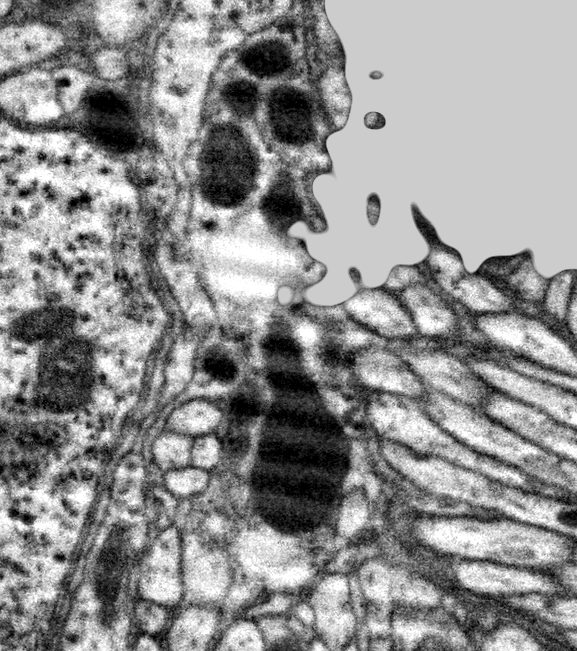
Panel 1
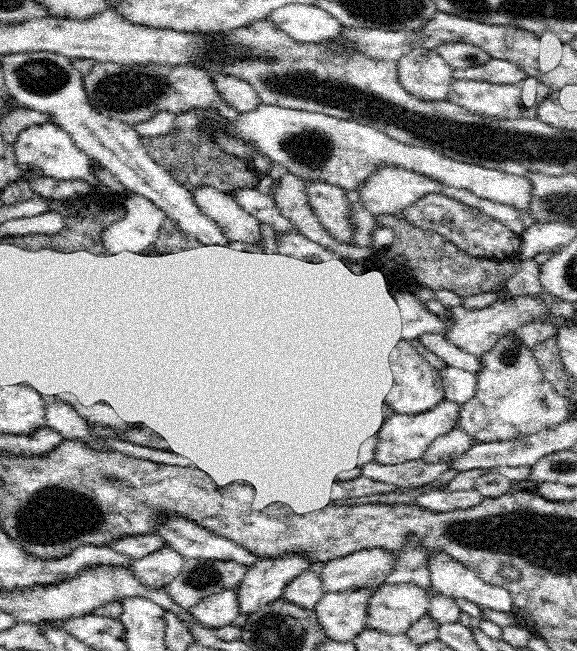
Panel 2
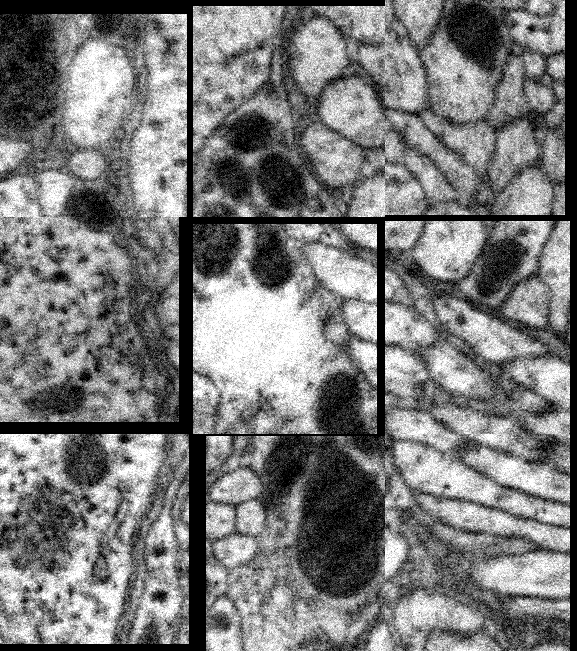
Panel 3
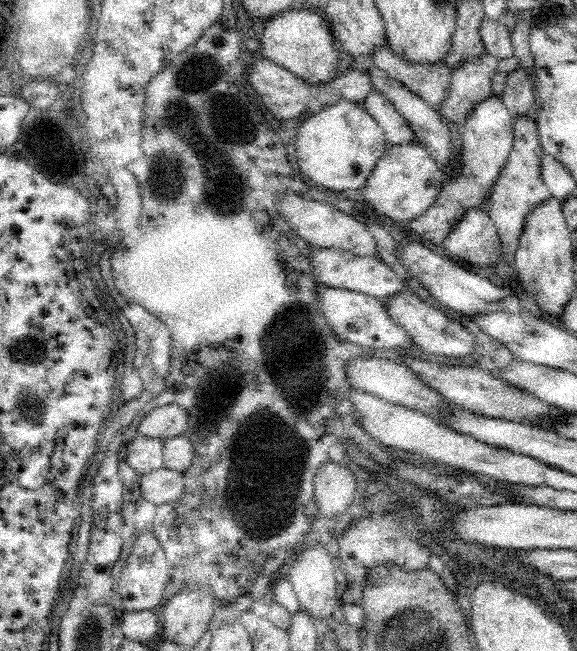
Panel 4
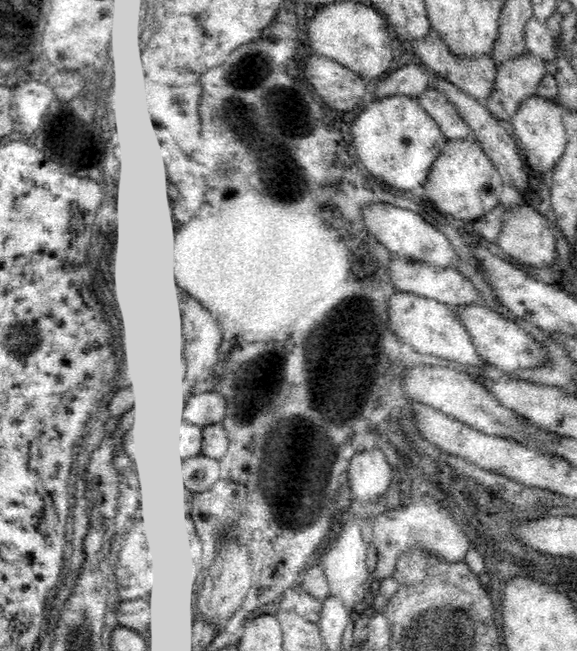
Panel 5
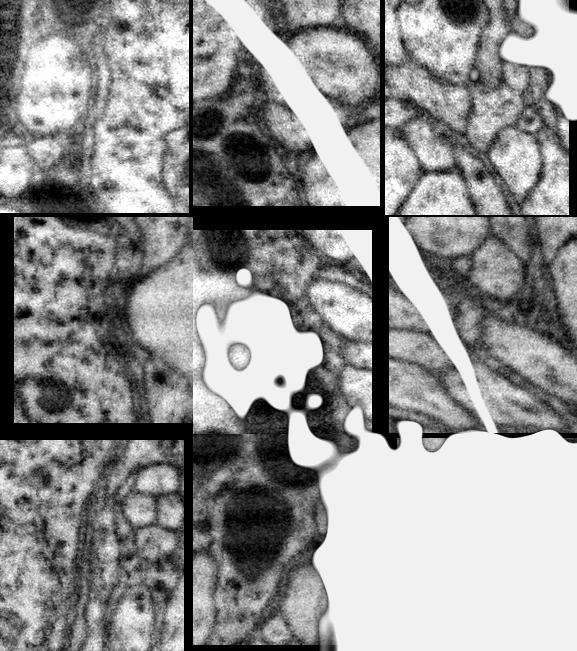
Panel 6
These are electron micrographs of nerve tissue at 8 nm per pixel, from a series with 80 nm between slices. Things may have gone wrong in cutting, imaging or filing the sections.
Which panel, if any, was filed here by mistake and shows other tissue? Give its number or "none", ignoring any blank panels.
2

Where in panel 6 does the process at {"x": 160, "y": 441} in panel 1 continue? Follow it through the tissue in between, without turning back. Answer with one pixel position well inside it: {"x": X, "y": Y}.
{"x": 139, "y": 509}

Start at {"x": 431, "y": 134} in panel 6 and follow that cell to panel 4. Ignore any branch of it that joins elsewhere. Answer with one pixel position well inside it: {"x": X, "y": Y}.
{"x": 397, "y": 132}

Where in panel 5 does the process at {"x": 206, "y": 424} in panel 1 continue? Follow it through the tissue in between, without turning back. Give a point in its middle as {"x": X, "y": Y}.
{"x": 211, "y": 409}

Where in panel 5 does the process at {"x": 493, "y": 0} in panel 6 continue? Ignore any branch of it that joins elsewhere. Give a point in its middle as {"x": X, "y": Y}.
{"x": 517, "y": 12}

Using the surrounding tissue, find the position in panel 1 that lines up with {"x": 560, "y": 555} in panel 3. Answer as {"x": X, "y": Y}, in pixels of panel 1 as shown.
{"x": 532, "y": 527}

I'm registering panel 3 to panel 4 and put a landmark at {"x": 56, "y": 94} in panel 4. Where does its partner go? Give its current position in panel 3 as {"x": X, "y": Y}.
{"x": 103, "y": 169}

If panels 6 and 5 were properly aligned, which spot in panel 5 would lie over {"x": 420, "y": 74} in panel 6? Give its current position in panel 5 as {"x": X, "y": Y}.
{"x": 439, "y": 34}

